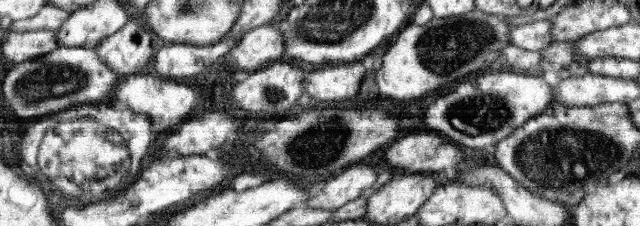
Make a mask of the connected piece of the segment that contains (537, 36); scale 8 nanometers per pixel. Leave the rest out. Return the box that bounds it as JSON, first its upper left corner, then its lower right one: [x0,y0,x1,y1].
[508,20,552,52]

